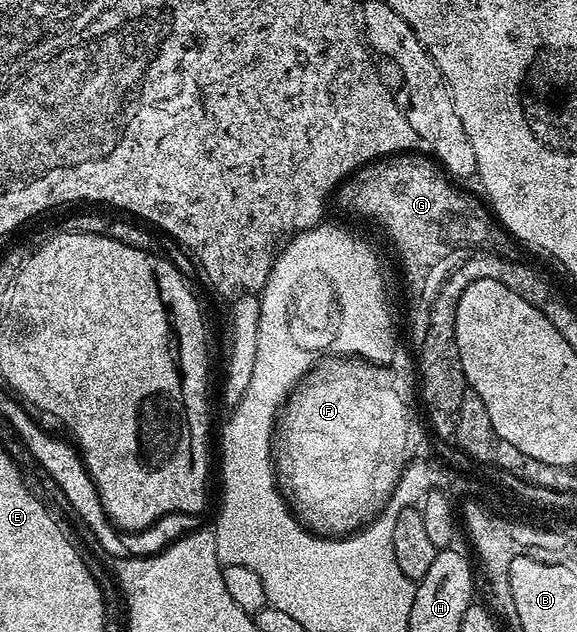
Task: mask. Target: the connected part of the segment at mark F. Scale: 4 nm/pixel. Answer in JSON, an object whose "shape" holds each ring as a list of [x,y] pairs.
{"shape":[[[328,357],[322,359],[316,366],[309,369],[308,374],[302,376],[297,386],[290,391],[288,400],[281,408],[275,430],[273,432],[273,469],[277,477],[277,486],[281,498],[289,504],[297,522],[307,531],[317,537],[348,537],[366,527],[381,514],[381,510],[389,503],[399,477],[408,467],[429,451],[430,432],[423,422],[422,412],[419,410],[419,399],[409,388],[409,383],[394,368],[380,363],[370,363],[368,359],[352,357]]]}

